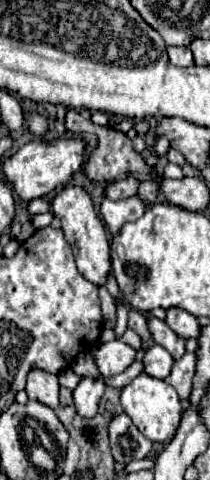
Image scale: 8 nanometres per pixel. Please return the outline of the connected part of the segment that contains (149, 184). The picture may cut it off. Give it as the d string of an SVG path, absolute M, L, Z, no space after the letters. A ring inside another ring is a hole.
M142 181L138 187L138 197L146 203L152 205L158 197L158 183L156 181Z

